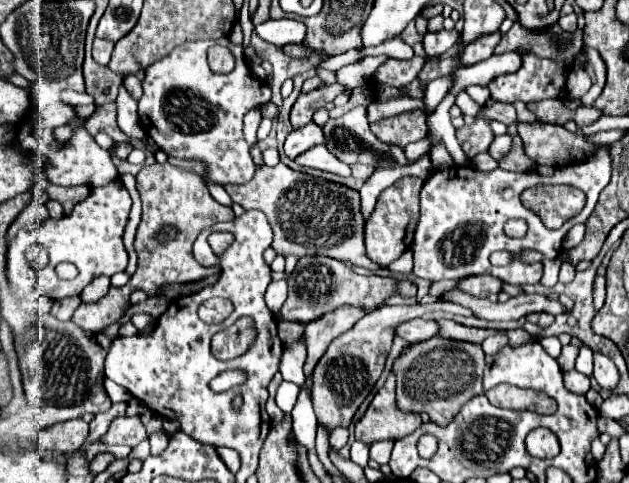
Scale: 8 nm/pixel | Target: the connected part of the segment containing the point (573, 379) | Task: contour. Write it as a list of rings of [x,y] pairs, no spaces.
[[[567,370],[565,372],[565,386],[573,392],[581,392],[585,394],[589,390],[589,378],[585,374],[579,374],[577,370]]]

